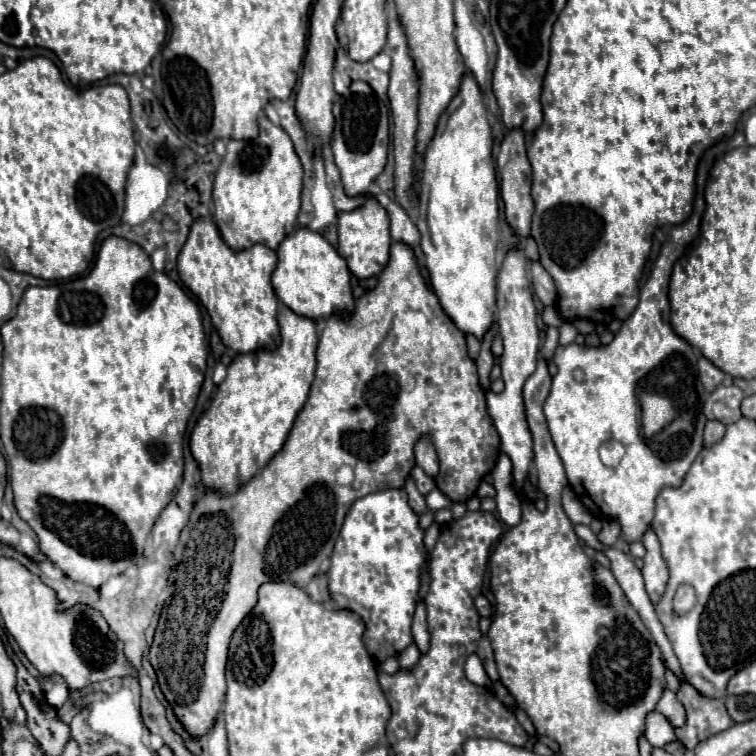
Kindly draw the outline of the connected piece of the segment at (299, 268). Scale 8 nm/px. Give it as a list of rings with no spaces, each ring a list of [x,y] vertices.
[[[299,228],[287,236],[277,248],[277,268],[271,276],[277,298],[289,306],[295,314],[319,320],[329,316],[349,316],[353,312],[353,292],[351,292],[351,274],[345,264],[345,258],[317,232]]]

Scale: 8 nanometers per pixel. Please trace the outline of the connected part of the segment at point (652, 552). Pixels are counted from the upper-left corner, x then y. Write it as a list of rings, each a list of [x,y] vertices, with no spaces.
[[[647,530],[643,536],[643,544],[647,548],[647,554],[643,558],[645,566],[643,566],[643,578],[645,578],[645,590],[651,598],[653,604],[661,602],[661,596],[665,594],[667,588],[667,580],[669,580],[669,570],[667,564],[661,558],[661,548],[659,548],[659,540],[655,536],[653,530]]]

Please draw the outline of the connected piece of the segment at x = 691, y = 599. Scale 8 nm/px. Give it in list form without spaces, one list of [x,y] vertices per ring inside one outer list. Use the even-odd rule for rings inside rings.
[[[681,586],[681,588],[675,592],[673,608],[675,608],[675,612],[677,612],[677,614],[683,614],[683,612],[687,612],[687,610],[691,610],[691,608],[693,608],[695,600],[697,600],[697,598],[695,598],[693,588],[691,588],[691,586]]]

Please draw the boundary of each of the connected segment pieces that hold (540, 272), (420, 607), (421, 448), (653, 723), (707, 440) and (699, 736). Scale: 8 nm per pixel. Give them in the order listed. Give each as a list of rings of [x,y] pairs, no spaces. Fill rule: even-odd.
[[[531,262],[531,284],[545,306],[557,302],[557,288],[549,272],[545,272],[545,268],[541,266],[541,262]]]
[[[419,602],[415,608],[413,640],[415,640],[421,654],[425,654],[429,650],[429,630],[427,630],[427,618],[425,618],[425,604],[423,602]]]
[[[421,436],[415,444],[415,462],[425,470],[429,476],[437,476],[439,472],[439,462],[437,462],[437,452],[433,448],[433,442],[429,436]]]
[[[651,712],[651,714],[647,716],[645,738],[647,738],[655,748],[663,748],[665,744],[669,744],[669,742],[675,740],[675,732],[673,732],[671,724],[665,720],[663,714]]]
[[[711,420],[711,422],[707,422],[707,426],[705,426],[703,446],[705,446],[705,448],[709,448],[709,446],[717,444],[723,436],[725,436],[725,426],[723,426],[721,422],[717,422],[717,420]]]
[[[681,682],[677,698],[687,710],[687,724],[685,728],[677,730],[677,736],[687,750],[695,748],[701,740],[707,740],[709,736],[715,736],[717,732],[723,732],[733,724],[723,706],[723,700],[705,698],[689,682]]]

